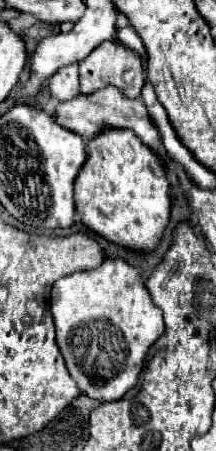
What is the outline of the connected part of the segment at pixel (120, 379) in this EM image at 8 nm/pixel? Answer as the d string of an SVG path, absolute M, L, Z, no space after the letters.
M106 258L98 268L60 278L50 292L50 312L56 316L56 342L66 360L70 376L82 394L100 402L122 398L138 382L148 348L164 332L162 310L150 300L140 272L122 258Z

